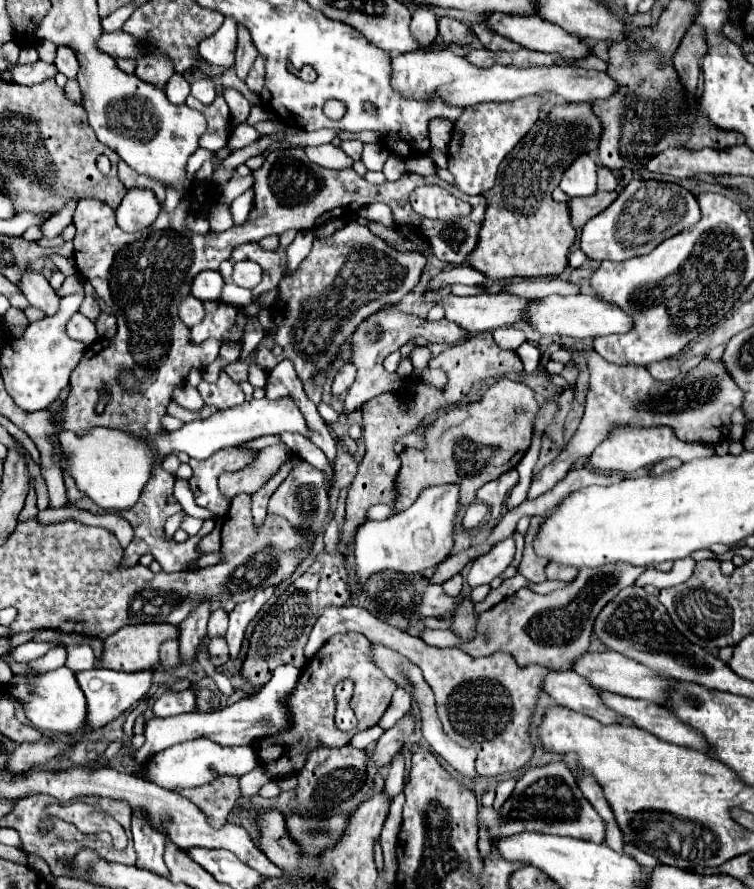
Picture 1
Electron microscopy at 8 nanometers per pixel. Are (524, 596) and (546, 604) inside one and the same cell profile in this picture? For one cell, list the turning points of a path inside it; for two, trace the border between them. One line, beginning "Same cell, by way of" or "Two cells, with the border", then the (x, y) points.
Same cell, by way of (535, 598)

